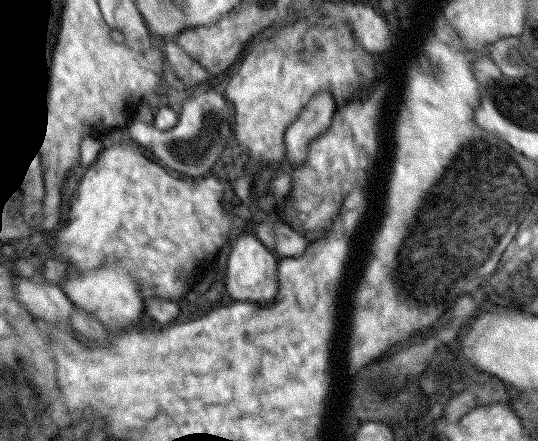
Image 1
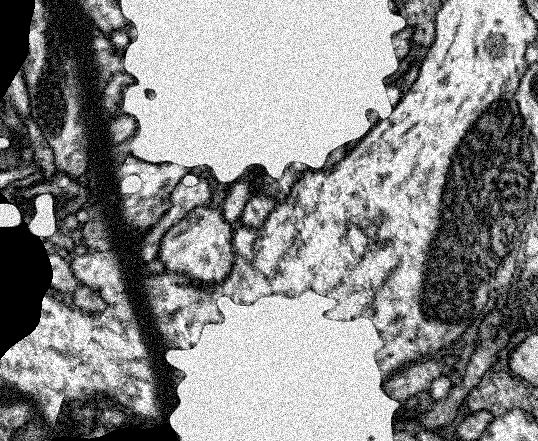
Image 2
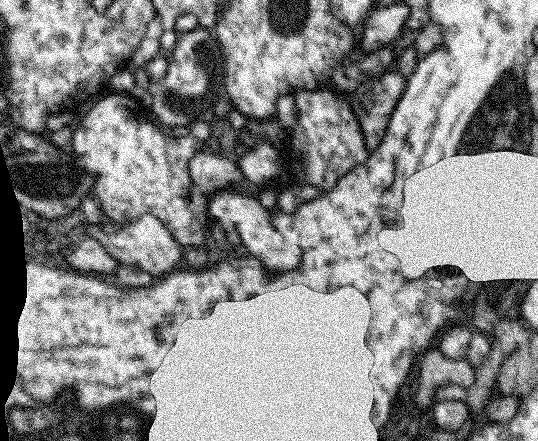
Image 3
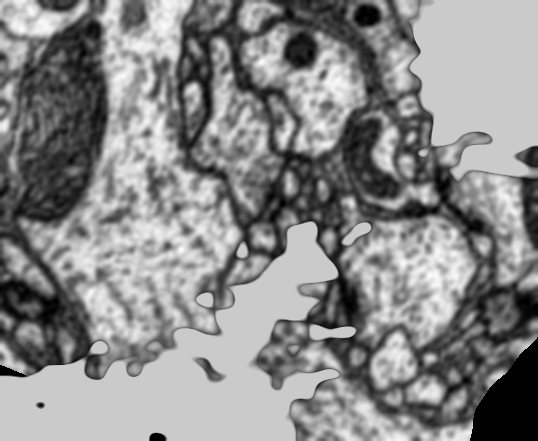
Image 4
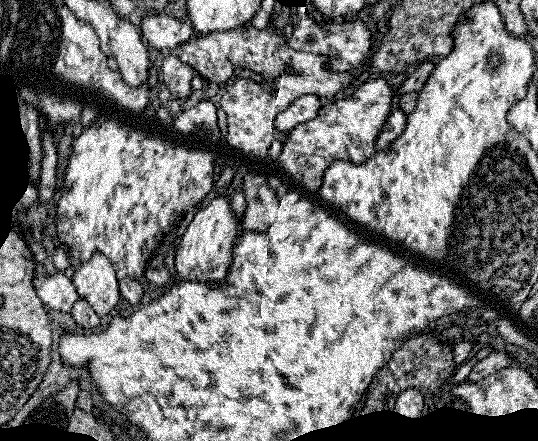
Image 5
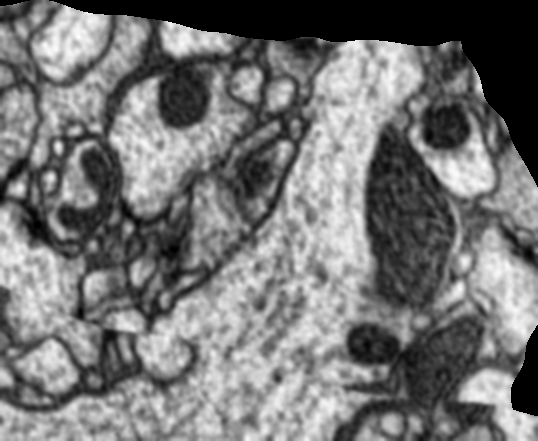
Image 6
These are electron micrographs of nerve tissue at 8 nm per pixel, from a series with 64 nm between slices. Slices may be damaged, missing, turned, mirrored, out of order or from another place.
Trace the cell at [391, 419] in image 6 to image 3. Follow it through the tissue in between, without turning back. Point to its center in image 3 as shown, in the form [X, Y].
[458, 343]

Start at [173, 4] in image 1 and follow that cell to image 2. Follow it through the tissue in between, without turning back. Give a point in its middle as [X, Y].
[98, 0]

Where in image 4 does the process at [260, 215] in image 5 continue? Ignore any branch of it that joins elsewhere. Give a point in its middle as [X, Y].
[261, 236]

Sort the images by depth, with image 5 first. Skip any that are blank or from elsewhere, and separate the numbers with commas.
5, 1, 4, 2, 3, 6

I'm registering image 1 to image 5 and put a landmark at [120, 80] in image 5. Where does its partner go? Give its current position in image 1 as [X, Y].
[128, 58]

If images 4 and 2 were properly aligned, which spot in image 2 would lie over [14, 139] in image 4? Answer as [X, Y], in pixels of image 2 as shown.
[518, 251]

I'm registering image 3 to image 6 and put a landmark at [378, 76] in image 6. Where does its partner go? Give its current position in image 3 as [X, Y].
[504, 2]

